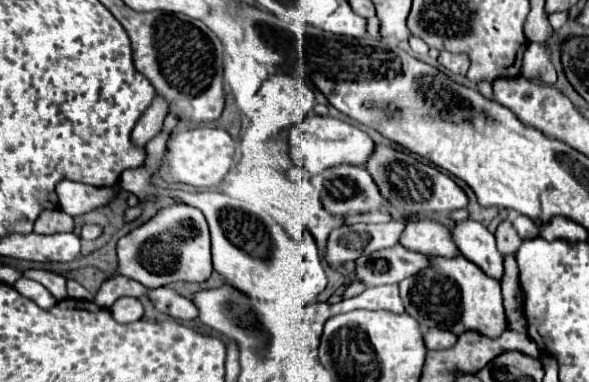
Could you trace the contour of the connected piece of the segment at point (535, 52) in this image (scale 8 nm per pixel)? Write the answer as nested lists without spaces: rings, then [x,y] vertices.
[[[539,43],[527,45],[521,73],[527,79],[539,79],[539,81],[549,83],[549,85],[553,85],[557,81],[557,73],[549,61],[549,53],[547,53],[545,45],[539,45]]]

